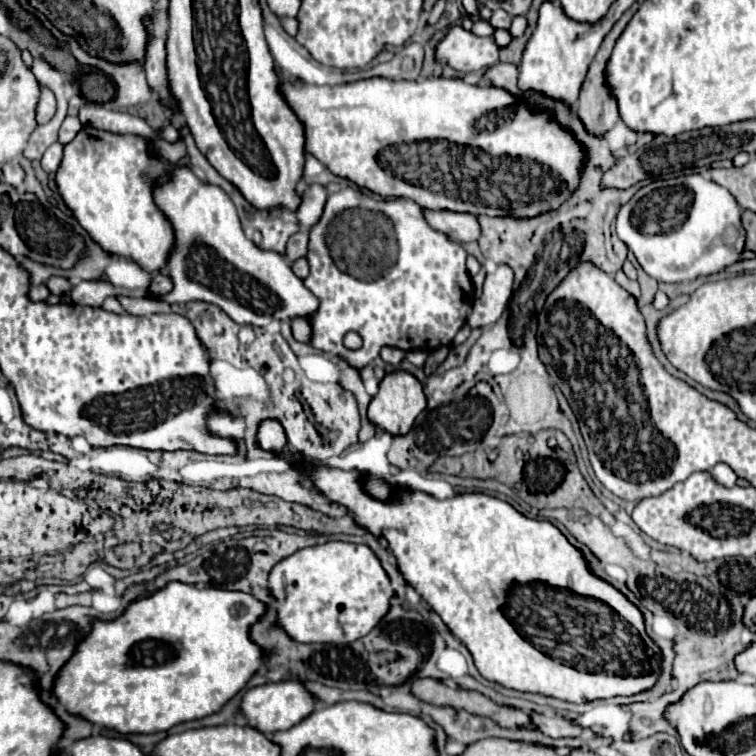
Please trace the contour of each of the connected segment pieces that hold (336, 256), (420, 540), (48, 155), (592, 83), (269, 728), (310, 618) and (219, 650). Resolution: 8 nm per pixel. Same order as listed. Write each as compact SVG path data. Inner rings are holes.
M344 188L336 194L330 194L328 200L326 200L324 214L322 214L320 222L314 224L312 230L310 230L310 244L308 244L308 256L306 258L310 262L310 276L304 280L304 284L310 292L314 292L320 298L318 312L308 318L310 324L312 324L312 342L310 344L318 350L334 352L334 354L342 356L344 360L348 360L356 368L364 368L366 364L370 364L378 356L382 346L394 346L394 348L400 348L400 350L426 350L426 352L432 352L434 348L440 348L440 346L448 346L454 340L456 332L466 324L466 318L472 310L474 286L472 286L472 280L470 280L468 270L466 270L466 252L464 252L464 248L458 242L452 242L450 238L446 238L446 234L434 230L424 218L424 210L412 200L400 200L400 198L396 198L396 200L372 200L370 196L366 196L364 192L360 192L356 188ZM350 330L360 334L362 348L350 350L350 348L344 346L342 338Z
M312 468L308 476L324 496L346 506L360 526L388 540L388 548L408 584L432 606L450 632L466 644L478 672L486 680L518 692L534 692L574 704L634 696L656 684L658 676L644 674L660 668L662 650L646 634L642 612L618 588L596 576L588 568L584 554L552 522L530 520L508 502L486 494L464 492L440 500L426 492L410 490L402 492L396 502L378 502L362 492L362 474L356 470Z
M54 142L42 156L42 168L50 174L54 174L58 170L58 166L62 164L62 154L64 154L64 146L60 142Z
M634 2L634 6L630 6L630 8L622 14L622 18L614 24L614 28L606 34L606 38L604 38L604 42L602 42L598 54L594 56L594 60L592 60L592 64L590 64L590 70L588 70L588 74L586 74L586 80L584 80L584 84L582 84L580 100L578 100L578 114L580 114L582 122L586 124L586 128L588 128L592 134L604 134L606 130L610 130L610 128L620 120L618 104L614 102L614 96L612 96L610 84L606 82L606 62L610 60L610 54L612 54L612 50L614 50L614 42L620 38L622 30L624 30L626 24L630 22L630 18L636 14L638 6L640 6L640 4Z
M288 680L288 682L270 682L264 686L256 686L248 690L242 698L242 714L248 718L250 726L262 730L266 736L278 730L288 730L290 726L296 726L298 722L306 720L314 708L316 708L316 696L300 682L300 680Z
M326 542L322 546L298 550L272 568L270 588L278 600L278 624L290 634L290 638L322 644L346 644L364 638L388 614L390 600L394 598L390 576L382 568L378 556L366 544L350 542Z
M170 582L166 588L158 590L150 598L144 598L144 600L130 604L128 610L120 618L116 618L112 622L94 620L92 632L84 638L84 642L76 648L74 656L60 670L56 684L54 684L54 692L68 712L80 714L86 720L90 720L92 724L100 724L100 726L106 726L110 730L118 730L120 734L138 734L138 732L140 734L154 734L154 732L170 730L172 726L180 724L180 722L206 718L206 716L222 710L222 706L228 700L232 700L264 664L262 662L262 650L258 650L258 646L254 646L254 640L248 636L250 628L254 626L254 622L258 622L258 618L262 618L264 612L266 612L266 604L256 600L252 594L234 592L234 590L218 590L218 588L196 588L196 586L186 586L184 582Z

